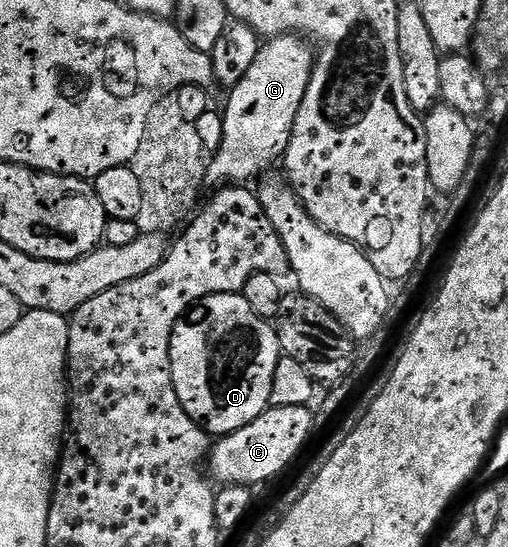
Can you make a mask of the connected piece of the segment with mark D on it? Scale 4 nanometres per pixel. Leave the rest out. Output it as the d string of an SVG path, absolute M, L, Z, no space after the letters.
M241 293L234 295L210 295L205 301L207 312L200 323L181 321L171 338L171 376L173 389L189 417L212 437L232 435L237 429L245 429L261 413L271 406L273 373L277 373L277 361L281 357L278 330L249 306Z

